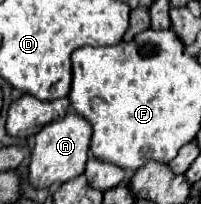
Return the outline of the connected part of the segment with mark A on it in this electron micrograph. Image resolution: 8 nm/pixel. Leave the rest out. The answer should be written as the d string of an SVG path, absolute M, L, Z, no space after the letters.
M71 110L65 114L63 120L47 124L35 136L35 148L31 152L31 162L29 162L29 184L33 188L49 188L55 182L63 184L71 178L81 176L85 170L85 162L89 158L89 140L91 140L89 122L85 122Z

